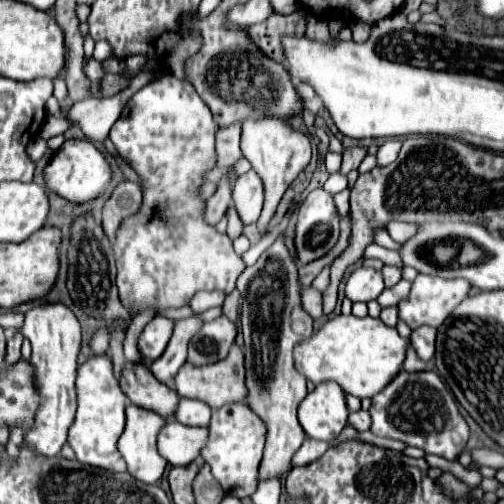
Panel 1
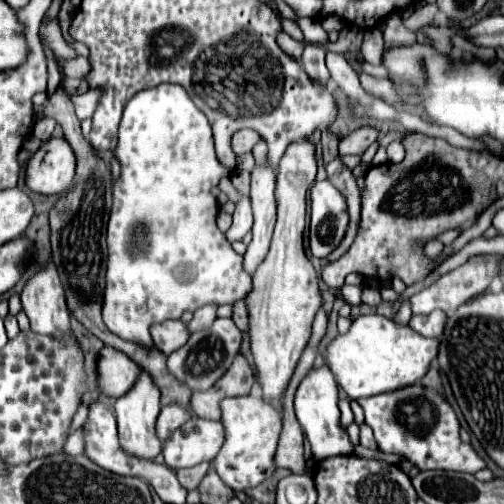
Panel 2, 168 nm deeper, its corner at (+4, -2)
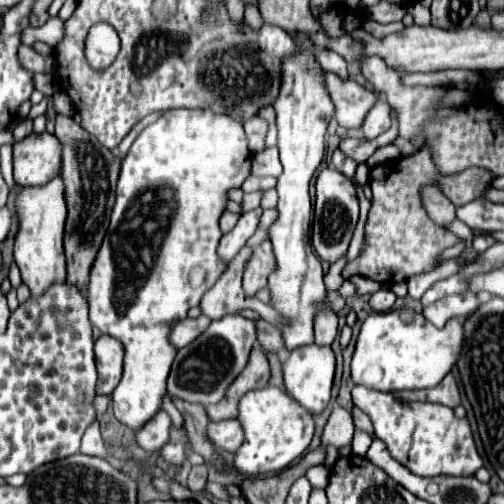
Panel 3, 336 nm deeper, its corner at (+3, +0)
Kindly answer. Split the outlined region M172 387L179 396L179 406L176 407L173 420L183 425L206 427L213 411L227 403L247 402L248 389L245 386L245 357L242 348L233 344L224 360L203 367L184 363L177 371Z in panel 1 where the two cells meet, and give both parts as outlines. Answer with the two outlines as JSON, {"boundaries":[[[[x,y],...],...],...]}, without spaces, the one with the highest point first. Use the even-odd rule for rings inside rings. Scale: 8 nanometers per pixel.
{"boundaries":[[[[233,344],[224,360],[203,367],[184,363],[181,369],[177,371],[172,387],[175,388],[179,397],[203,401],[213,411],[220,409],[227,403],[247,402],[248,389],[245,386],[245,357],[242,348]]],[[[179,397],[179,406],[173,420],[183,425],[206,427],[210,423],[213,409],[203,401]]]]}

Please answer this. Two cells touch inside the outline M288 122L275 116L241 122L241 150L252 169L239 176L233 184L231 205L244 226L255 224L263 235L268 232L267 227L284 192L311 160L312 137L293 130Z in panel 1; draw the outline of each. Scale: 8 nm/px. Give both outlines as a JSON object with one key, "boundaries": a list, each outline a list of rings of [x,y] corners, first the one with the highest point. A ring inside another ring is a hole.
{"boundaries":[[[[268,116],[262,120],[245,120],[241,122],[241,150],[243,156],[248,159],[260,176],[264,187],[264,202],[261,215],[256,222],[261,234],[268,232],[271,219],[276,213],[278,203],[289,185],[295,181],[297,175],[307,167],[311,160],[311,140],[310,135],[293,130],[287,119]]],[[[250,169],[235,181],[231,194],[232,202],[244,226],[256,224],[264,202],[264,187],[255,169]]]]}

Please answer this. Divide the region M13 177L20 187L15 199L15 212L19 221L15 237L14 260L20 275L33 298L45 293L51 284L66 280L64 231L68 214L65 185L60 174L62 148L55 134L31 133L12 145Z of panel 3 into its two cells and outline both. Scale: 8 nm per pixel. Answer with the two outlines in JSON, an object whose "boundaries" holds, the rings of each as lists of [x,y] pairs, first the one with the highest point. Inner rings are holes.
{"boundaries":[[[[34,132],[12,148],[13,177],[20,188],[45,185],[60,174],[62,148],[55,134]]],[[[61,174],[49,183],[36,187],[22,187],[15,199],[15,212],[19,221],[15,237],[14,260],[20,275],[33,298],[45,293],[51,284],[66,280],[64,231],[68,214],[65,185]]]]}

